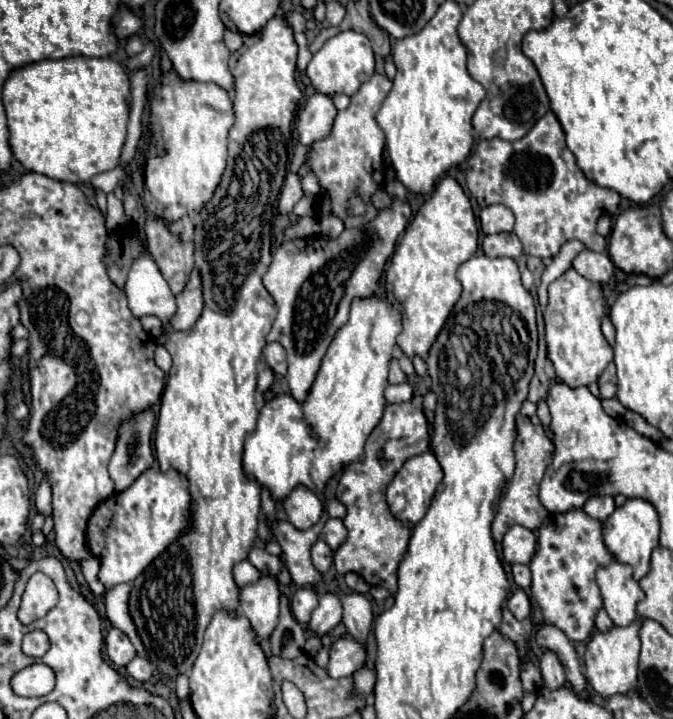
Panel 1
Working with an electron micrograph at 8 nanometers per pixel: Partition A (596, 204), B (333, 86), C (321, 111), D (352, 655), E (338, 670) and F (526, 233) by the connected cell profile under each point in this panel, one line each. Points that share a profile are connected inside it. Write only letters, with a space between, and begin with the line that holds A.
A F
B
C
D E

